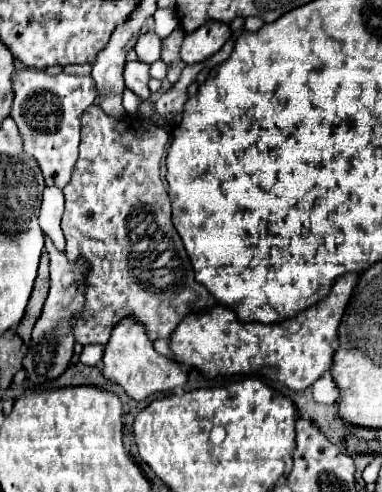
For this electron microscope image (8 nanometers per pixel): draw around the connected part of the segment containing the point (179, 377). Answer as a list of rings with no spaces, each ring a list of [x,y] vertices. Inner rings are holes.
[[[130,317],[122,319],[114,327],[114,331],[110,335],[110,341],[104,347],[102,363],[104,363],[102,373],[108,379],[112,379],[118,385],[122,385],[124,391],[132,399],[136,399],[136,401],[142,401],[142,399],[146,399],[152,393],[180,389],[188,381],[188,375],[184,373],[184,369],[182,369],[180,363],[176,363],[176,361],[160,355],[154,349],[154,343],[152,343],[152,339],[146,333],[146,325],[140,323],[140,321],[136,321],[136,319],[130,319]]]

